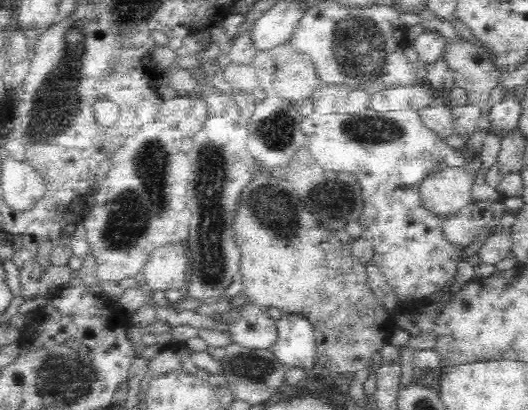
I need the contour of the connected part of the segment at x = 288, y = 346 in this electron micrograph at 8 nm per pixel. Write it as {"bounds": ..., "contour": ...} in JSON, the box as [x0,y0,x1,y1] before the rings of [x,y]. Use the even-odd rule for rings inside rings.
{"bounds":[269,312,317,374],"contour":[[[281,312],[281,318],[276,321],[276,328],[278,336],[269,349],[279,359],[279,362],[286,369],[297,367],[306,369],[310,374],[317,372],[315,367],[316,337],[314,336],[313,326],[307,317],[301,313]]]}

